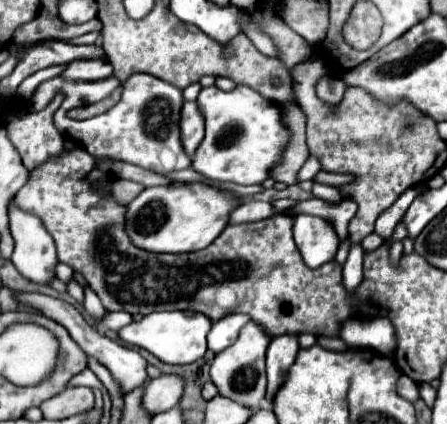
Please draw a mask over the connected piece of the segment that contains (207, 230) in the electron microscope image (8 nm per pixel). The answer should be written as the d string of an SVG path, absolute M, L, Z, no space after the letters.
M170 184L144 188L126 206L126 234L148 252L196 252L212 244L228 224L228 214L236 208L232 194L204 184Z

